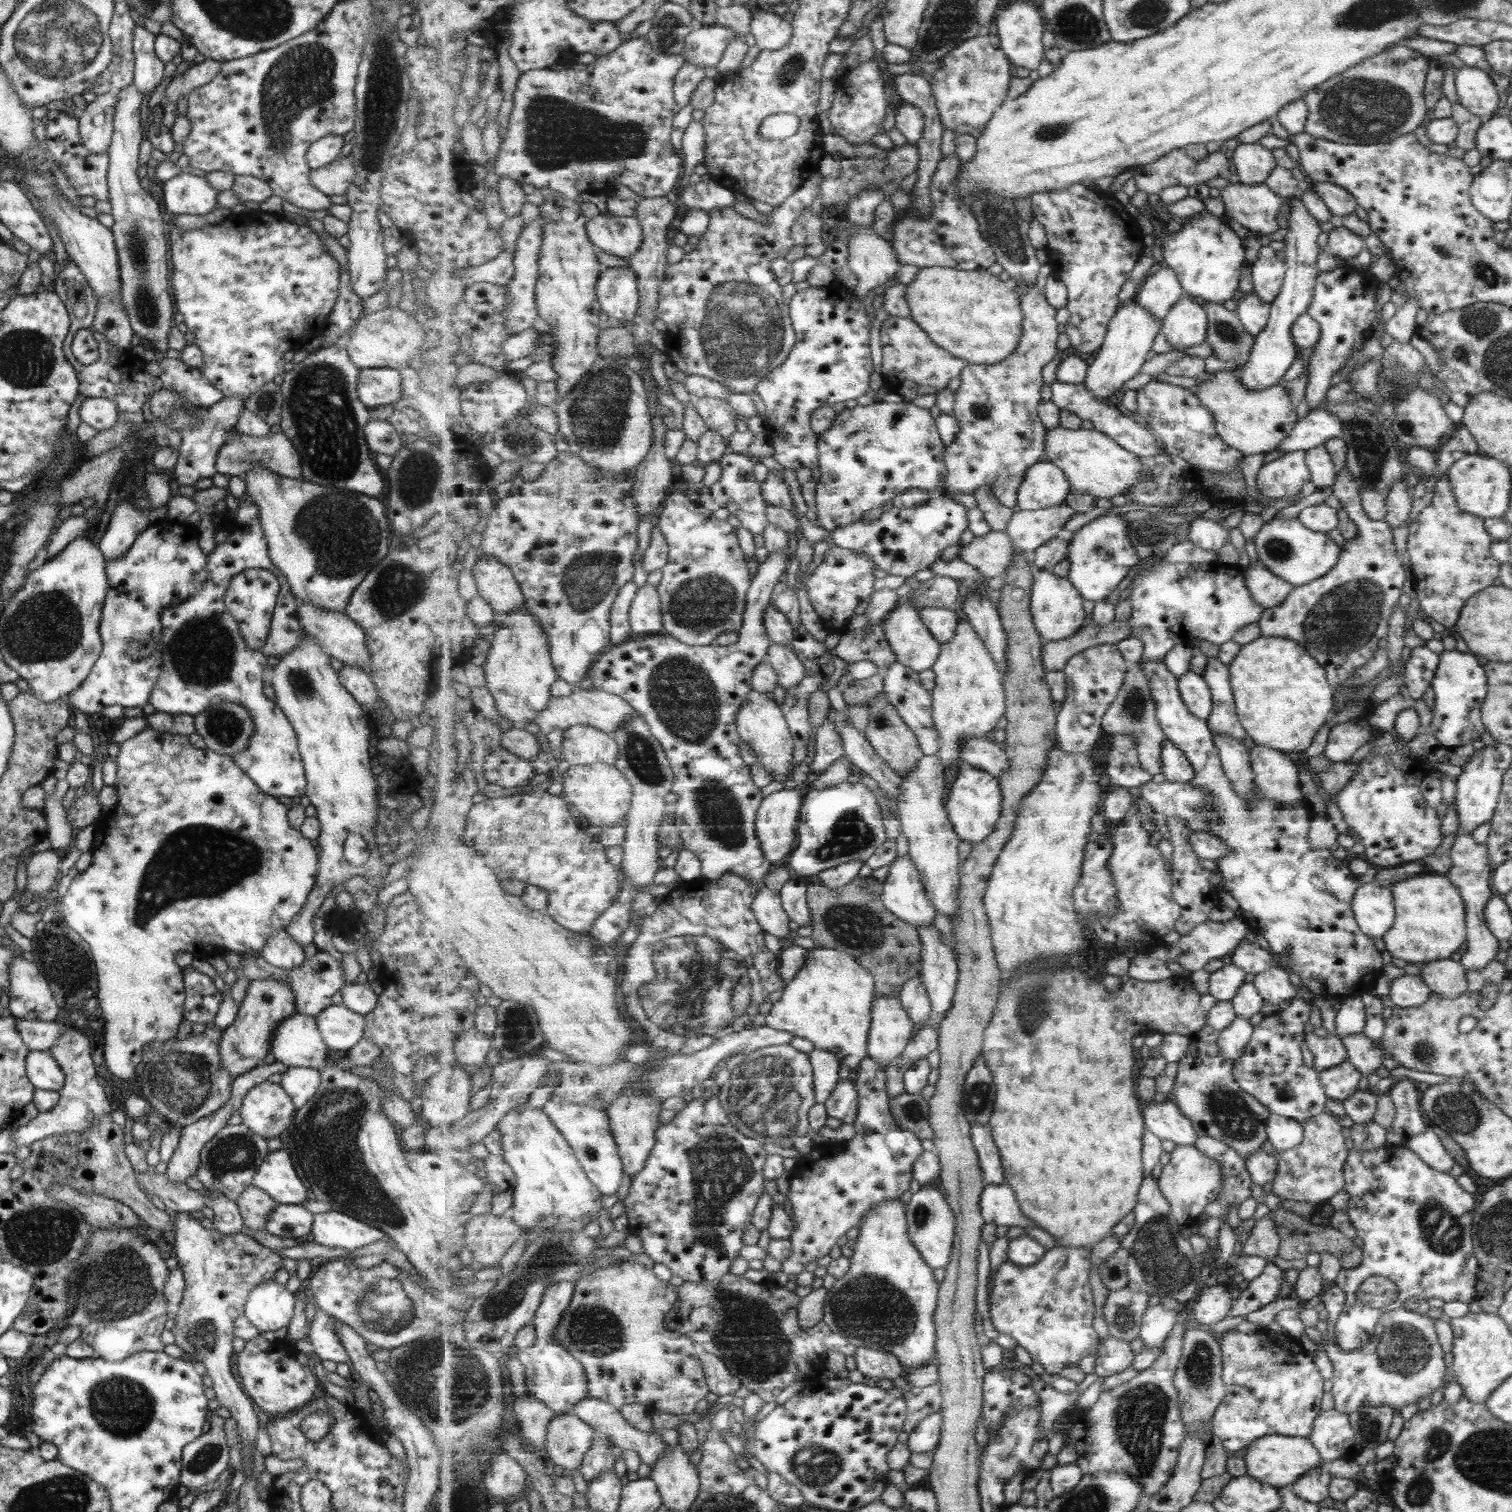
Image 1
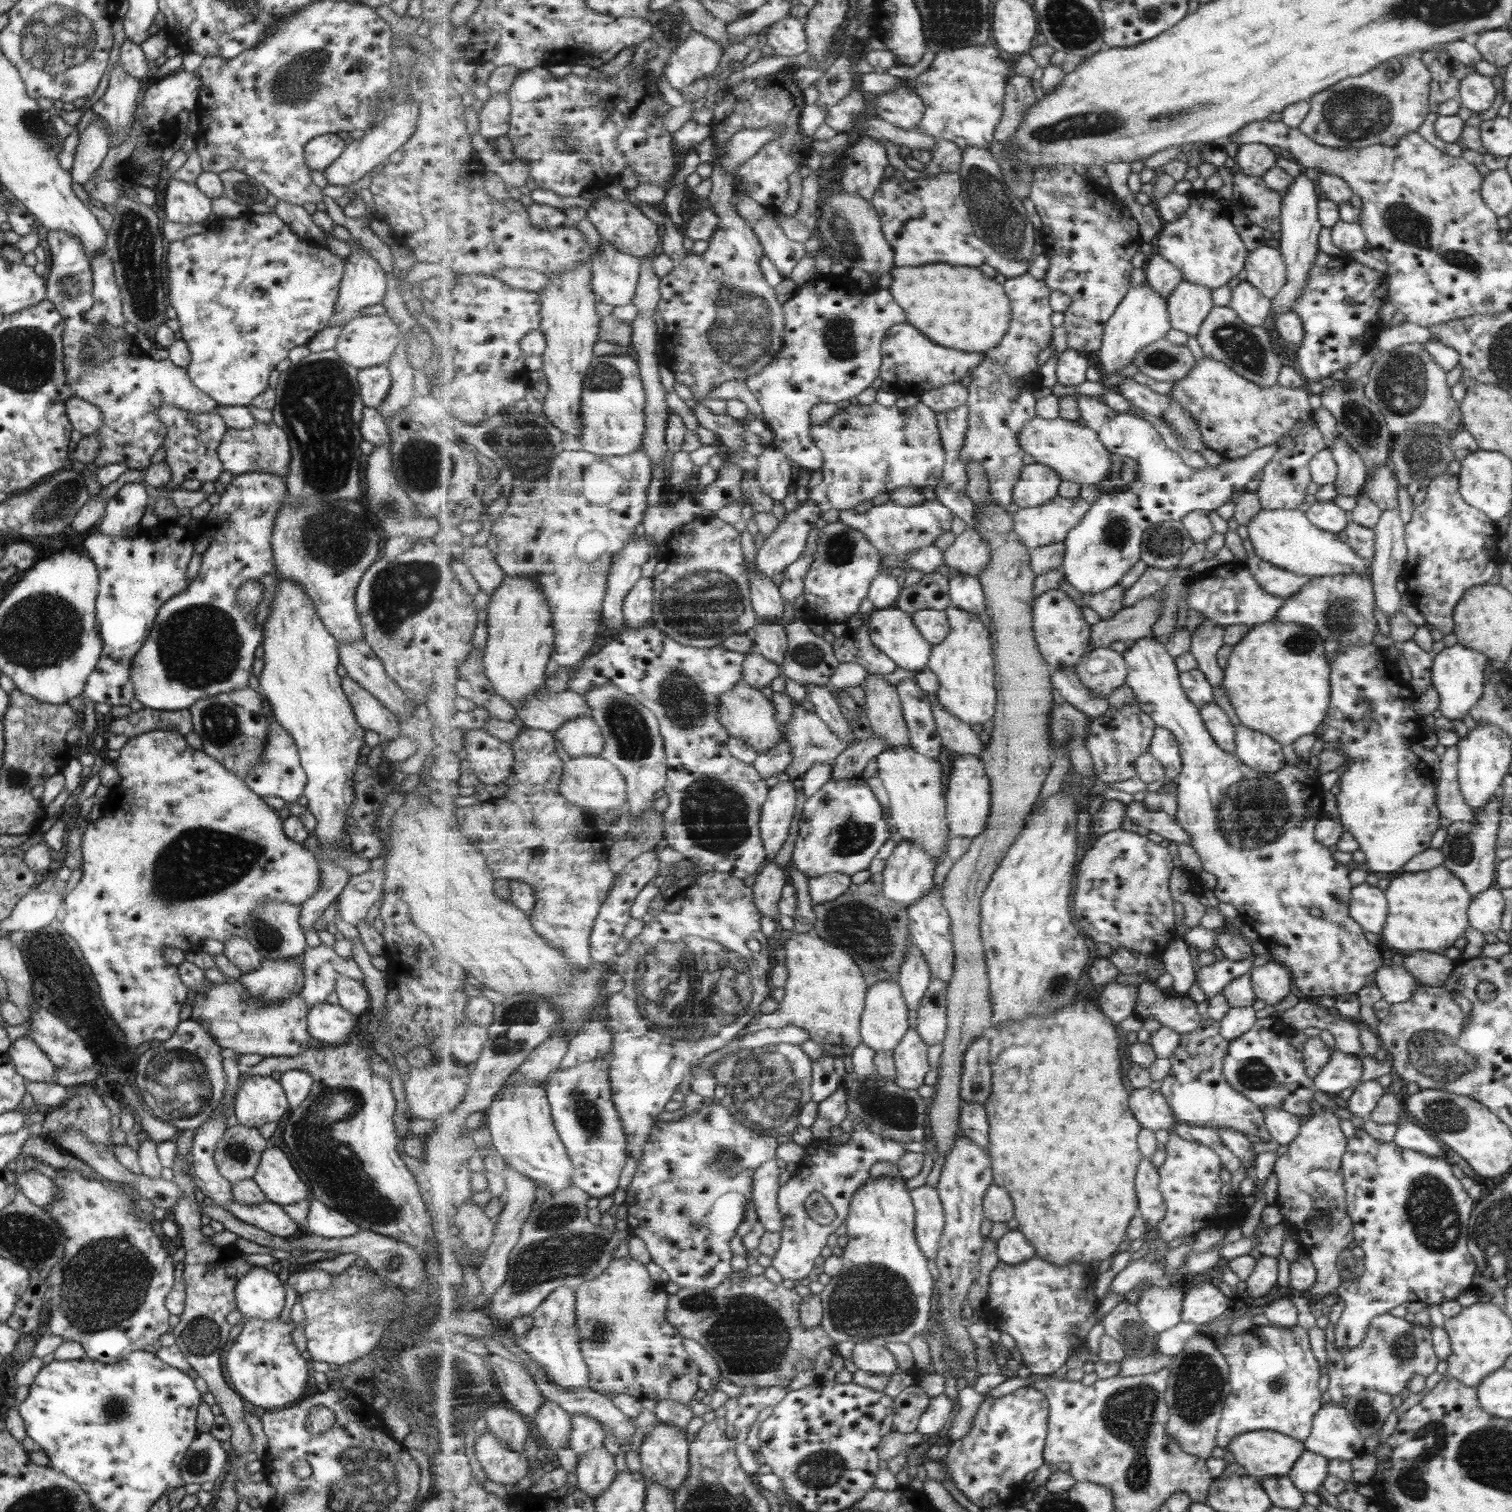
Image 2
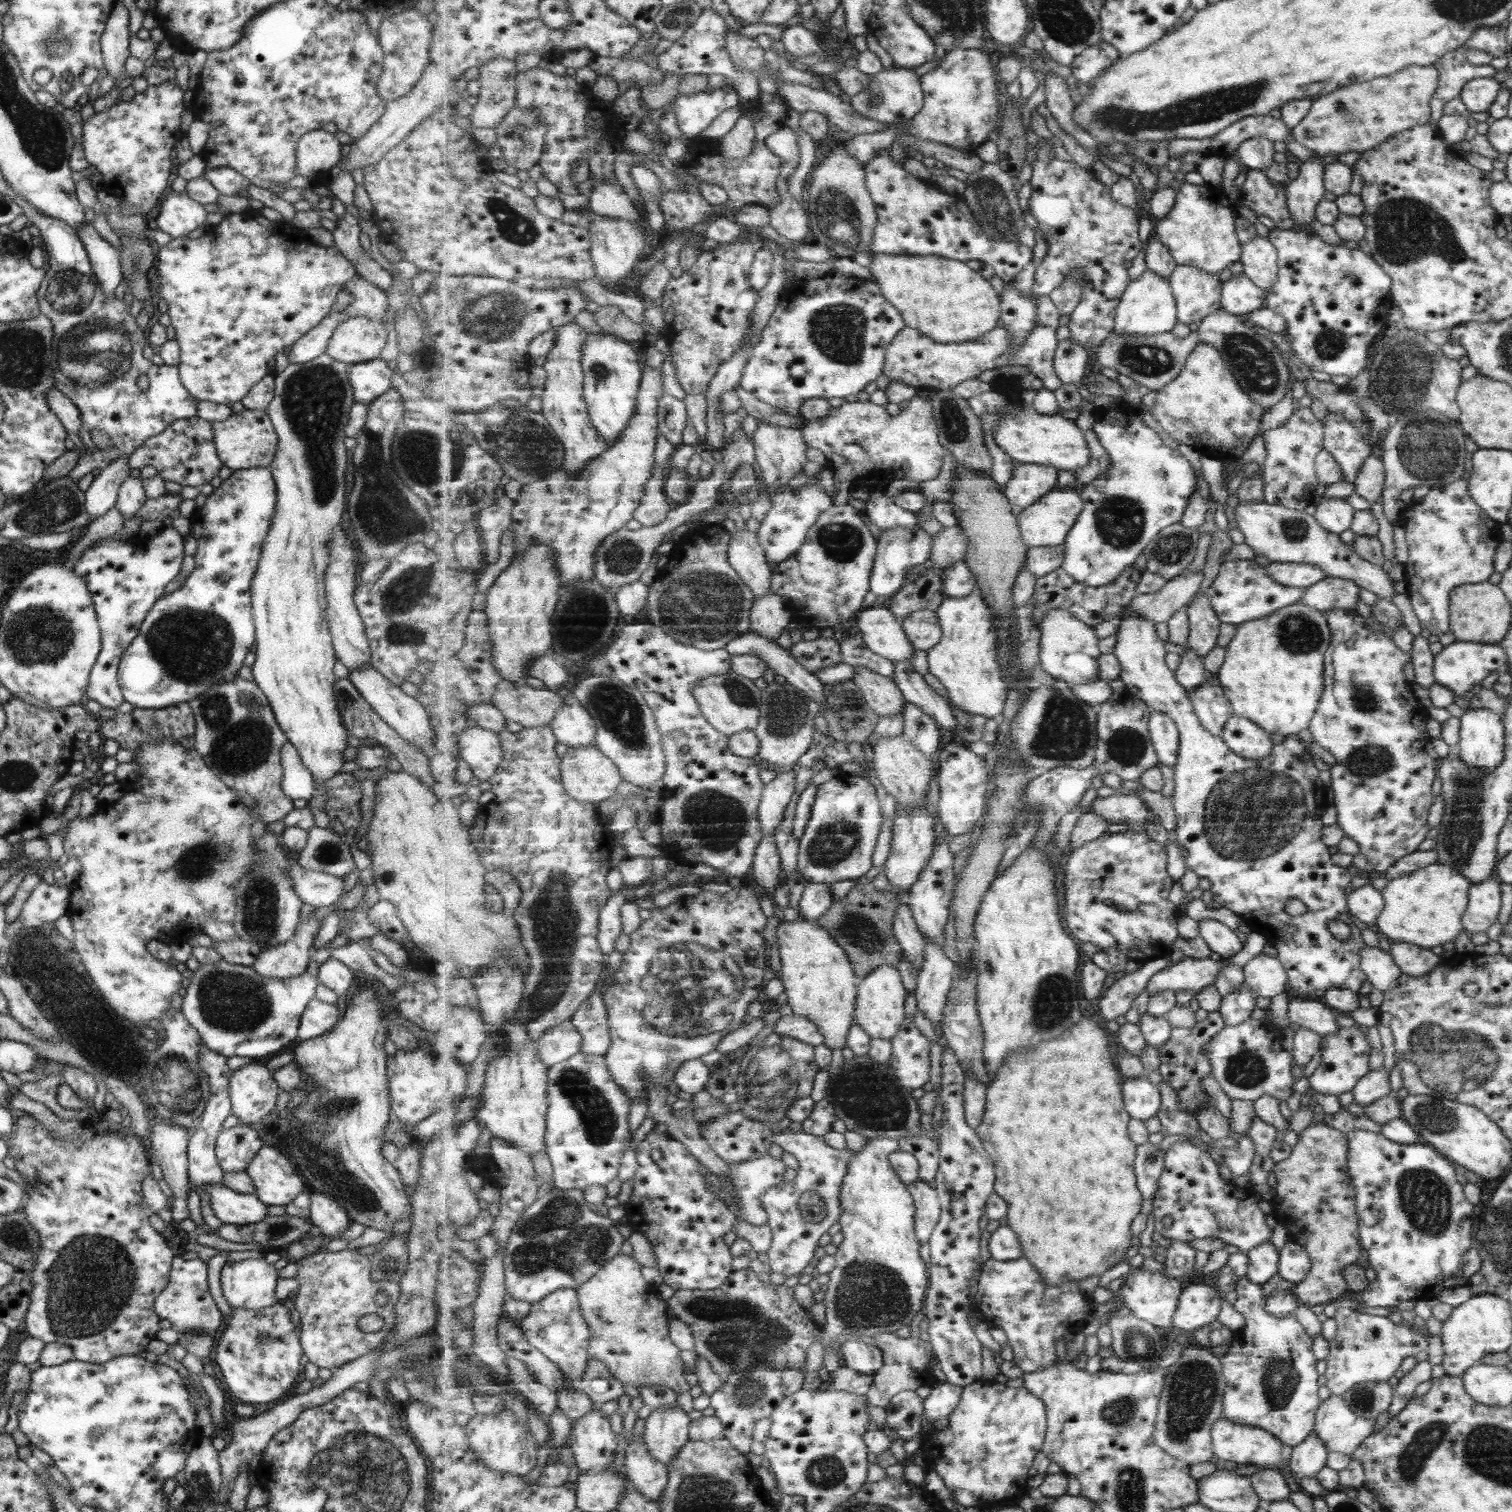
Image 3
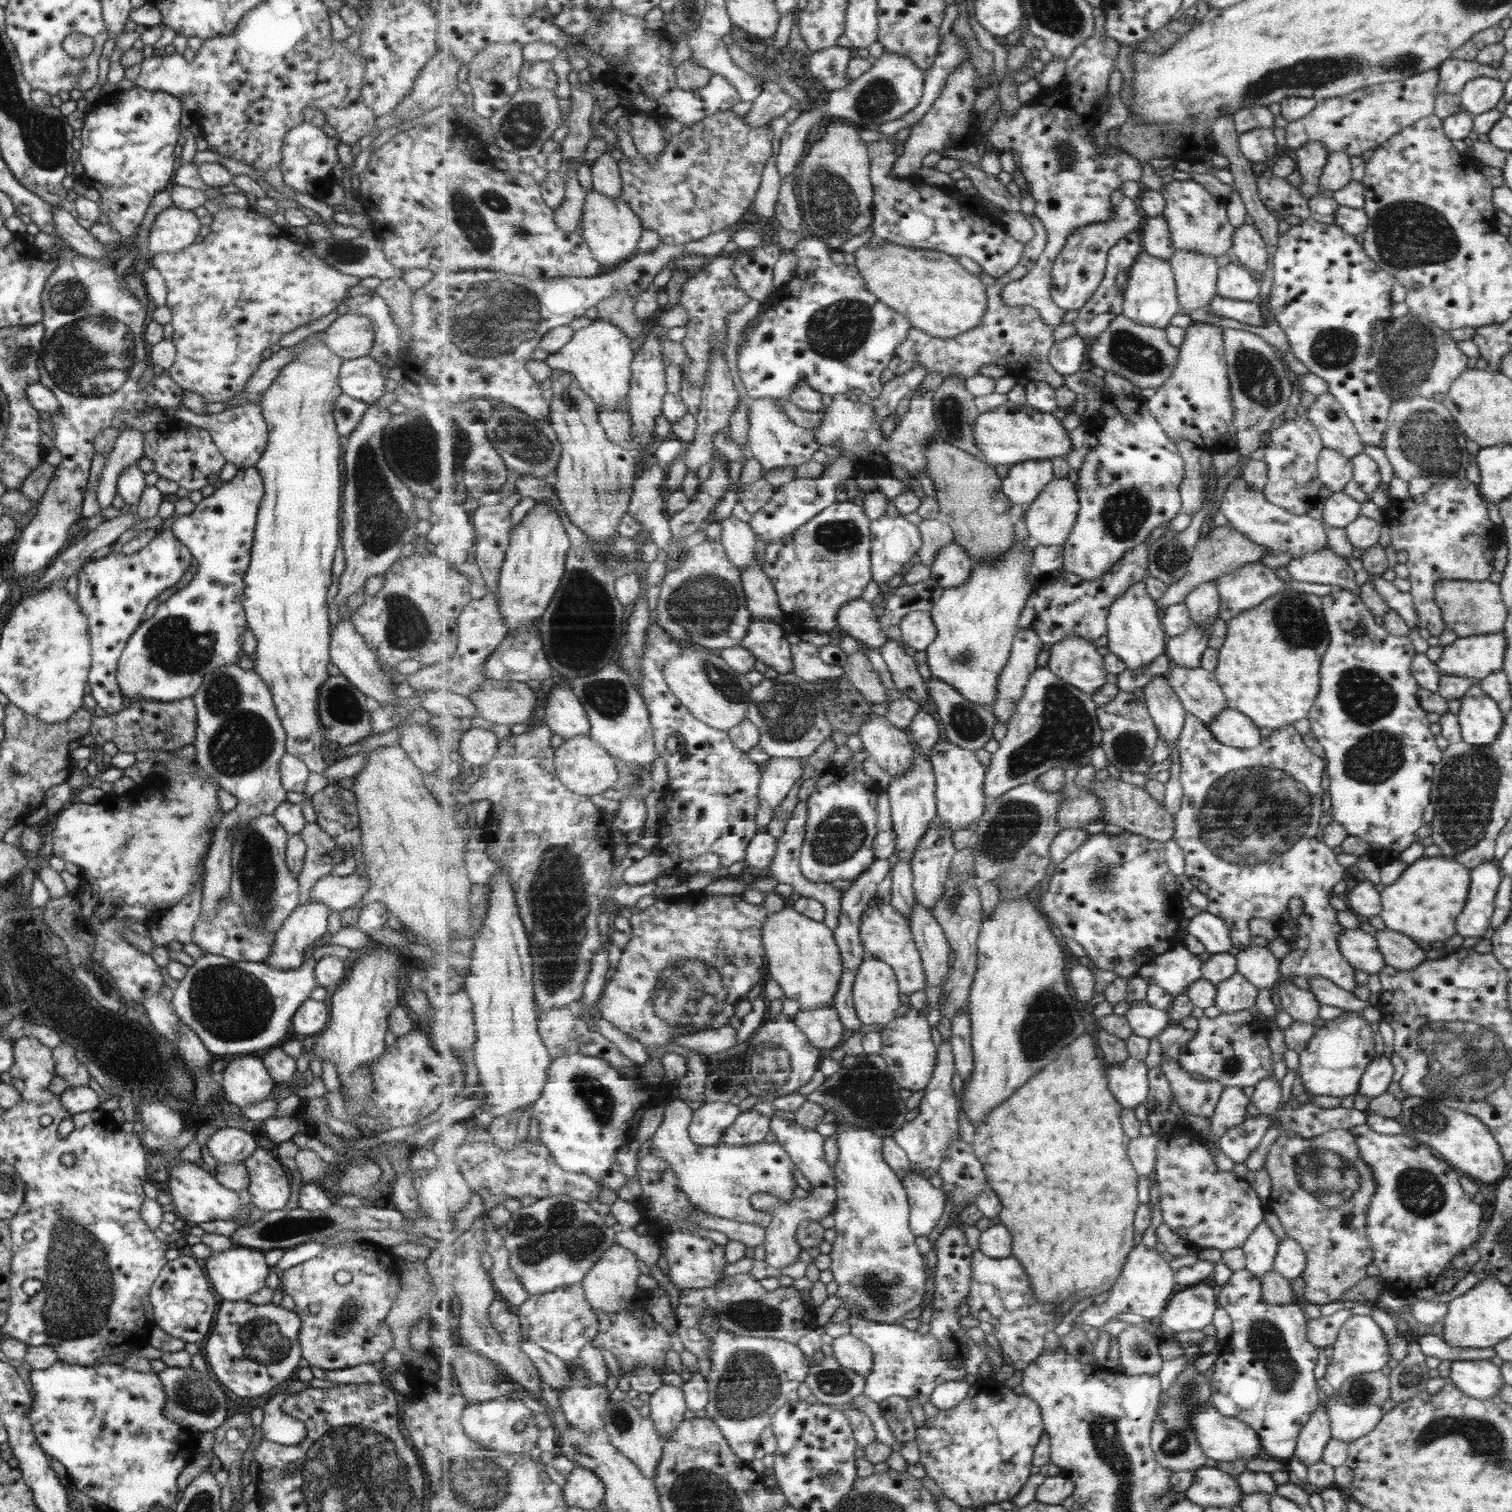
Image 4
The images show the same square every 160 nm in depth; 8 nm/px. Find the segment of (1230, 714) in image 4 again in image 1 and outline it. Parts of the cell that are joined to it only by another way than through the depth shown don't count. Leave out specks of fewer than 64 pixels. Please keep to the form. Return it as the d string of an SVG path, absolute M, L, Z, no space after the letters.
M1254 745L1248 749L1254 786L1278 807L1292 807L1301 800L1298 769L1283 752L1268 746Z

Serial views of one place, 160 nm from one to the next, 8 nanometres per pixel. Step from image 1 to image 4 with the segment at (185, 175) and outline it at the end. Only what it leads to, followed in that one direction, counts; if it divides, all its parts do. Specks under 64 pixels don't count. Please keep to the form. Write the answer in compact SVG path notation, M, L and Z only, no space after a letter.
M174 206L163 209L149 231L148 250L151 256L187 249L198 235L201 225L197 219L191 210L179 210Z

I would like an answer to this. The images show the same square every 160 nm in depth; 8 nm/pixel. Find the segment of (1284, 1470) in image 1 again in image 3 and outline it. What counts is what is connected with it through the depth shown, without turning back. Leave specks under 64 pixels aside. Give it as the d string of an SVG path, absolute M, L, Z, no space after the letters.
M1220 1418L1212 1426L1212 1441L1214 1444L1215 1459L1229 1460L1236 1464L1255 1464L1263 1469L1286 1468L1293 1452L1291 1446L1283 1444L1278 1438L1275 1438L1270 1431L1261 1428L1255 1428L1249 1425L1240 1425L1231 1422L1229 1419Z

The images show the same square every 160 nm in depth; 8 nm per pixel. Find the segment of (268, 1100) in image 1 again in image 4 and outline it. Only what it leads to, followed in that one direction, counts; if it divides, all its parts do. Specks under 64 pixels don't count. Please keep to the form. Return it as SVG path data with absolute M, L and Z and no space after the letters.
M245 1055L225 1064L223 1072L220 1073L220 1086L223 1090L225 1100L237 1105L240 1110L247 1108L247 1105L259 1104L265 1099L269 1099L269 1094L273 1090L275 1083L264 1070L260 1055Z

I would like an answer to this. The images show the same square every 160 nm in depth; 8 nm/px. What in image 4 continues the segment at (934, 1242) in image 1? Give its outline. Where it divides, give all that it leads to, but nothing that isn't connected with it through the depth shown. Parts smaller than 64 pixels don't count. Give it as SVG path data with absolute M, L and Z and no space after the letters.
M913 1171L907 1174L907 1176L904 1176L902 1181L906 1186L911 1204L910 1227L917 1236L927 1236L929 1232L933 1232L933 1228L939 1224L939 1220L941 1220L943 1214L945 1214L945 1204L947 1204L946 1192L942 1188L935 1188L927 1177Z

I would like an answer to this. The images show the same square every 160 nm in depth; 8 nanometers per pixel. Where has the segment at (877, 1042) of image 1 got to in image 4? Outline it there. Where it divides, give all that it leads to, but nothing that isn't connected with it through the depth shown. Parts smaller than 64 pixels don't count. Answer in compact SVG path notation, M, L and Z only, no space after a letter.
M864 959L858 977L854 982L853 998L859 1018L864 1024L885 1024L894 1021L895 1010L901 1006L901 998L897 994L900 986L894 967L879 959Z

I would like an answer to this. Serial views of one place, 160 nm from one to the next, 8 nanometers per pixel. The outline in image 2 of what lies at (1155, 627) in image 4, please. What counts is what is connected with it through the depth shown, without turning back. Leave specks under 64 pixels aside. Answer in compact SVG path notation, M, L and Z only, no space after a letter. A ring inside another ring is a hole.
M1153 637L1140 638L1139 640L1132 641L1129 650L1123 654L1123 657L1125 657L1127 667L1129 667L1126 683L1135 691L1138 705L1153 718L1156 726L1163 726L1163 728L1171 730L1171 733L1179 741L1184 767L1175 779L1177 782L1176 785L1178 786L1178 811L1176 812L1176 820L1189 833L1190 839L1192 840L1191 846L1200 857L1203 870L1216 877L1217 885L1213 891L1216 898L1221 902L1231 904L1237 910L1237 917L1239 917L1242 924L1247 924L1247 927L1257 932L1260 943L1270 953L1270 959L1278 960L1278 962L1282 962L1284 966L1289 968L1292 992L1299 992L1299 994L1311 998L1314 996L1336 997L1343 993L1356 993L1362 986L1371 984L1374 980L1375 970L1379 968L1379 965L1383 965L1383 957L1381 957L1382 947L1370 944L1363 936L1362 928L1349 916L1348 902L1350 899L1350 888L1352 886L1347 878L1348 871L1346 866L1336 862L1331 856L1330 848L1319 844L1314 839L1315 823L1325 815L1321 803L1323 790L1317 779L1309 776L1306 771L1286 762L1279 770L1272 773L1251 769L1243 764L1236 755L1232 755L1231 751L1220 747L1218 742L1211 737L1210 731L1207 730L1200 708L1194 702L1191 702L1186 690L1183 688L1179 668L1175 666L1171 654L1167 652L1163 644L1159 644ZM1310 908L1320 910L1321 916L1313 917L1309 915L1308 910Z

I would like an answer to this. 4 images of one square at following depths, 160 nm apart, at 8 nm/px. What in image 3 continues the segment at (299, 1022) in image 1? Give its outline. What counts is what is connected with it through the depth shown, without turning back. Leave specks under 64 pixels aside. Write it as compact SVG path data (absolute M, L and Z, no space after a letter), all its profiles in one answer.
M219 959L211 964L200 964L192 971L191 977L184 981L180 1013L189 1026L196 1030L200 1041L209 1050L225 1058L241 1056L258 1061L279 1053L281 1048L287 1048L291 1042L295 1042L301 1013L308 1000L314 997L317 984L317 977L306 970L303 974L291 978L265 978L250 966L229 964Z

